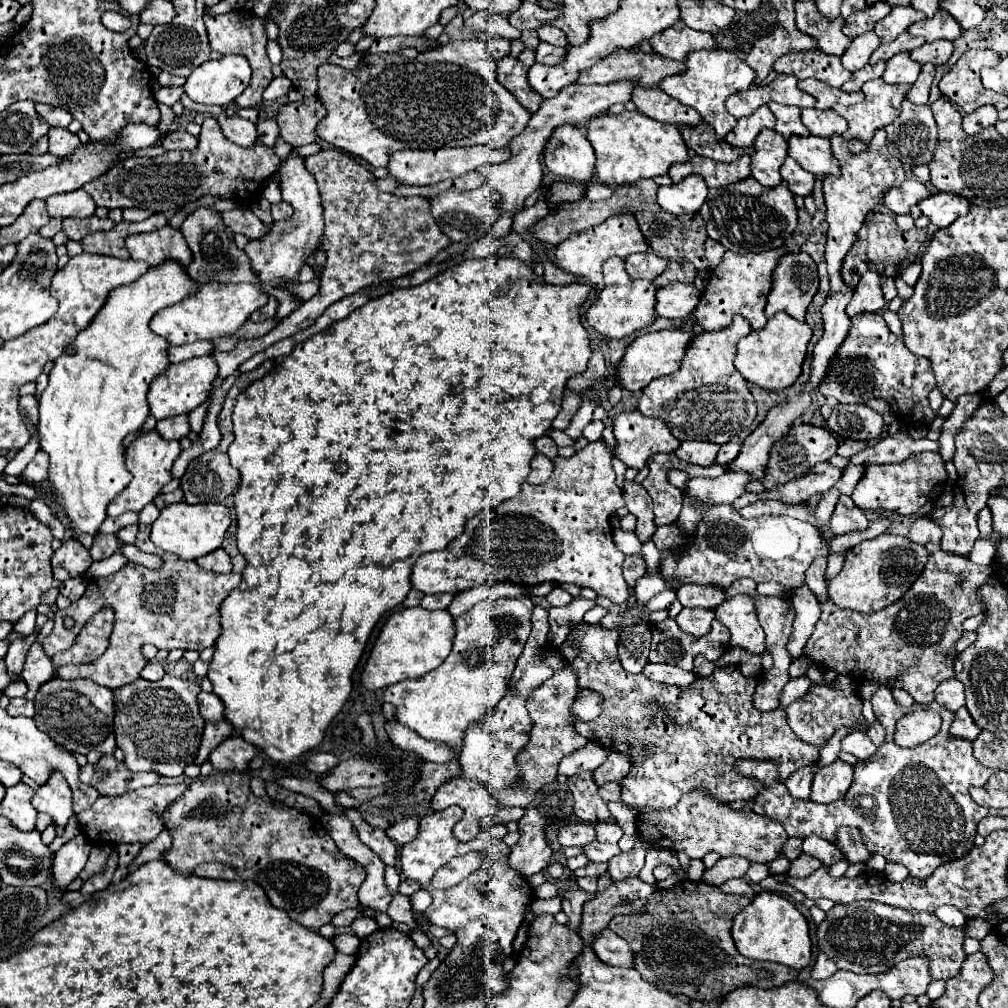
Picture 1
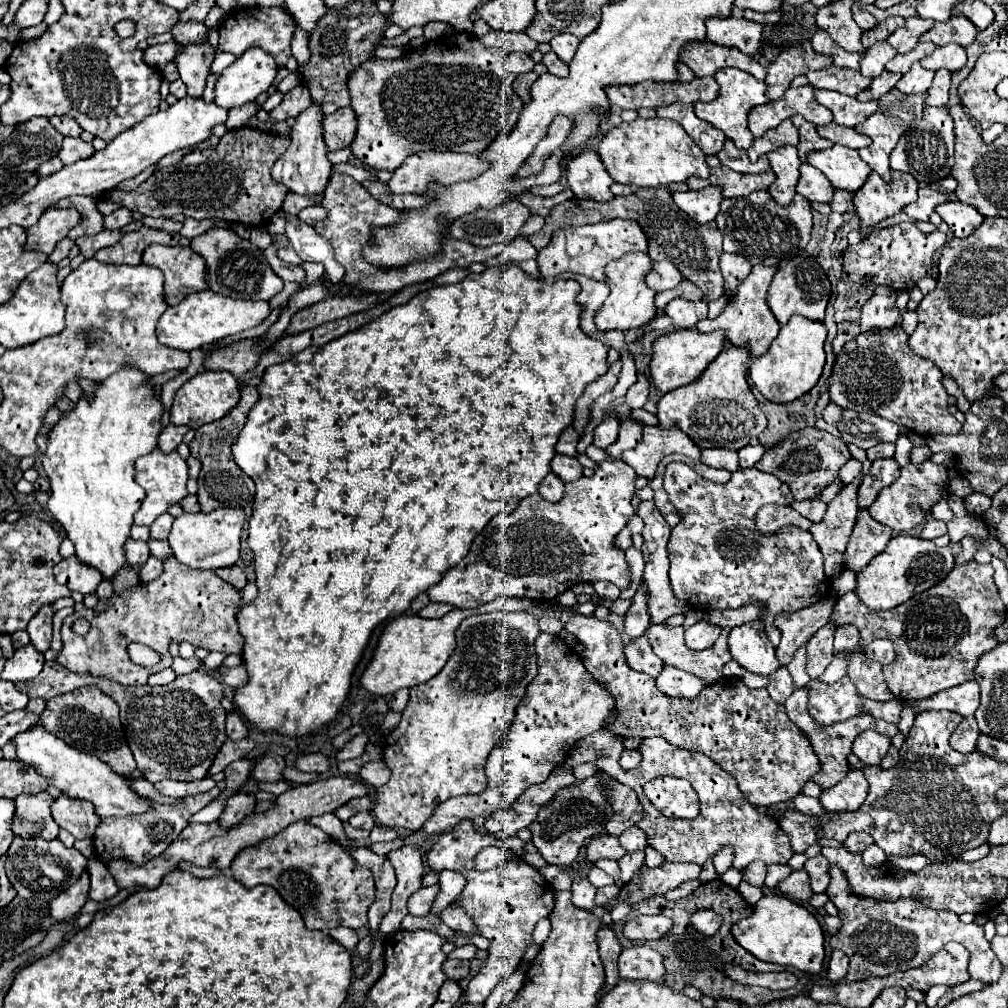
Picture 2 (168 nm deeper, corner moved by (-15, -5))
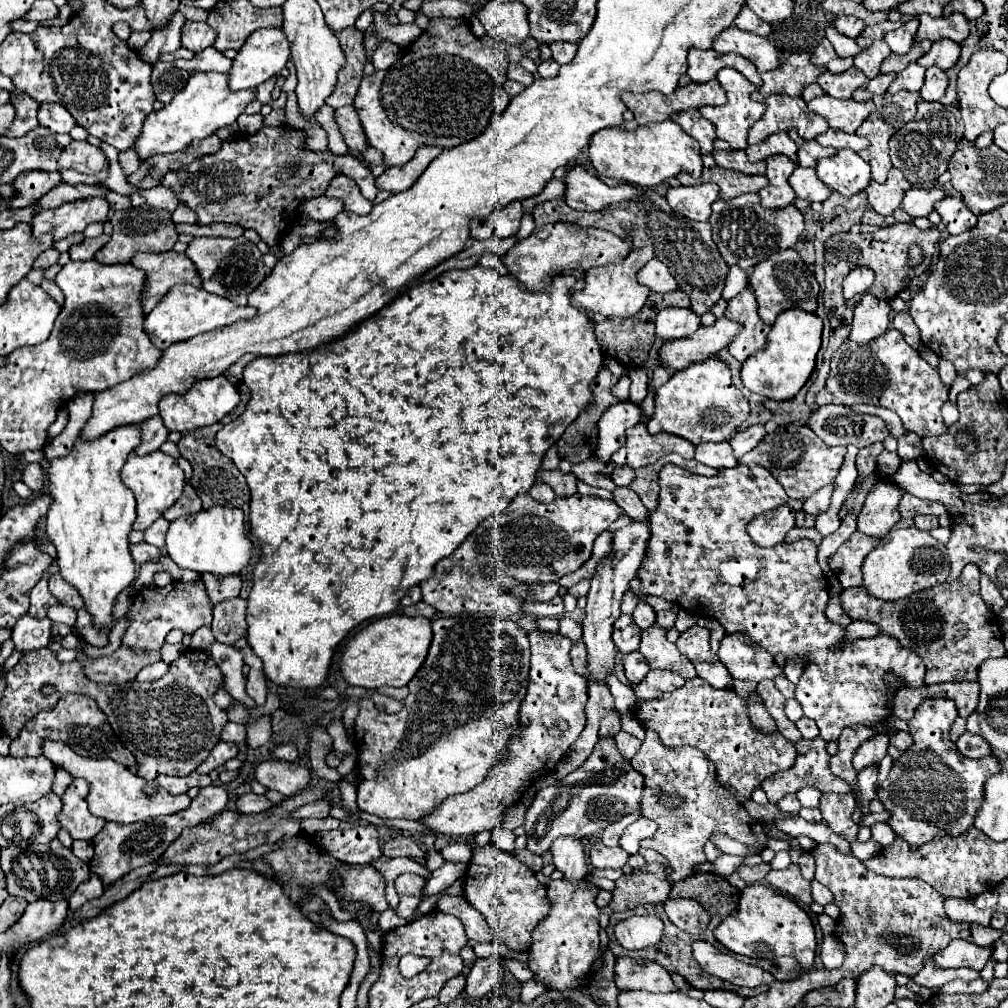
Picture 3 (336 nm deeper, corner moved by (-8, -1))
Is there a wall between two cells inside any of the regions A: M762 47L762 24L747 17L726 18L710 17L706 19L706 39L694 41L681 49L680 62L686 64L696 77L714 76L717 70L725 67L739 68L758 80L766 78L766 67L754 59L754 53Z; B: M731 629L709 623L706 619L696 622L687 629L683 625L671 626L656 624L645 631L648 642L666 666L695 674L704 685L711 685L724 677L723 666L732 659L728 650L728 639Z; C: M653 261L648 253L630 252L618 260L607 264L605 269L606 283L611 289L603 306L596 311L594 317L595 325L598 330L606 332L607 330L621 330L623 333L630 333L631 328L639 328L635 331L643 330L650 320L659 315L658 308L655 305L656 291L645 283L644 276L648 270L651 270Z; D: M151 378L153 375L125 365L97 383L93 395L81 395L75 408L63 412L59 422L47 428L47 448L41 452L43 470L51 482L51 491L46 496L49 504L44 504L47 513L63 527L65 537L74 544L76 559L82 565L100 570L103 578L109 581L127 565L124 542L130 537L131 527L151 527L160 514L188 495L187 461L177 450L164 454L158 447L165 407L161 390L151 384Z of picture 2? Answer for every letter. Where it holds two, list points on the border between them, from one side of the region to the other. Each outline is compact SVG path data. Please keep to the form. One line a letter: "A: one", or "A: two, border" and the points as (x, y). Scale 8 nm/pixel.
A: two, border (705, 39), (710, 39), (722, 45), (728, 45), (731, 48), (740, 49), (753, 57)
B: two, border (722, 628), (718, 637), (709, 647), (699, 650), (692, 649), (684, 642), (685, 629)
C: one
D: two, border (157, 447), (142, 455), (134, 464), (134, 479), (145, 493), (133, 515), (134, 524)

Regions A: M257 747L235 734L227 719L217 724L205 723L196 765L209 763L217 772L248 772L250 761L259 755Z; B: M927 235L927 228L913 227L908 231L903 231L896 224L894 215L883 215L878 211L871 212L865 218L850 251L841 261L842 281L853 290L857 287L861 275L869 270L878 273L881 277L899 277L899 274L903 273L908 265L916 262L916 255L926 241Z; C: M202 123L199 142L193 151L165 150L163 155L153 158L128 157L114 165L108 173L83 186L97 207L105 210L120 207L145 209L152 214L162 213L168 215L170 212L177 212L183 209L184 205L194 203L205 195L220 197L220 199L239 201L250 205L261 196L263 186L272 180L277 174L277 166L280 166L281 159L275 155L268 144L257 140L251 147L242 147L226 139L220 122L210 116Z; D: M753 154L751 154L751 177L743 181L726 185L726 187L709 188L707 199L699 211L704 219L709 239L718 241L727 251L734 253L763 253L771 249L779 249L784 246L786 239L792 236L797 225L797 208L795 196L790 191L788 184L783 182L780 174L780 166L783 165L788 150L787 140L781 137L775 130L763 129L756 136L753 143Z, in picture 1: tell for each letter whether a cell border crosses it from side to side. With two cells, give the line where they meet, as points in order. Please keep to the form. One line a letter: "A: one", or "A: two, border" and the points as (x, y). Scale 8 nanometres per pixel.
A: two, border (235, 734), (226, 738), (208, 756), (209, 760)
B: one
C: one
D: two, border (751, 177), (755, 178), (763, 186), (768, 187), (774, 187), (782, 182)

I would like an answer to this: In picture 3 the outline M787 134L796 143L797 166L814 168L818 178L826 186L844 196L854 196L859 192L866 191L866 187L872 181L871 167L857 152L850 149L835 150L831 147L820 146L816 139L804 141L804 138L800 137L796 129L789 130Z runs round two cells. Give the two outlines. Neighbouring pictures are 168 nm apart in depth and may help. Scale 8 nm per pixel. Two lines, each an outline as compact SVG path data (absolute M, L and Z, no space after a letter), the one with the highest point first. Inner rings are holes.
M796 129L789 130L787 134L796 143L797 166L816 169L818 160L834 157L837 154L837 150L831 147L820 146L816 139L804 141L804 138L800 137Z
M850 149L837 150L836 156L821 158L815 170L826 186L844 196L866 191L872 181L868 162Z

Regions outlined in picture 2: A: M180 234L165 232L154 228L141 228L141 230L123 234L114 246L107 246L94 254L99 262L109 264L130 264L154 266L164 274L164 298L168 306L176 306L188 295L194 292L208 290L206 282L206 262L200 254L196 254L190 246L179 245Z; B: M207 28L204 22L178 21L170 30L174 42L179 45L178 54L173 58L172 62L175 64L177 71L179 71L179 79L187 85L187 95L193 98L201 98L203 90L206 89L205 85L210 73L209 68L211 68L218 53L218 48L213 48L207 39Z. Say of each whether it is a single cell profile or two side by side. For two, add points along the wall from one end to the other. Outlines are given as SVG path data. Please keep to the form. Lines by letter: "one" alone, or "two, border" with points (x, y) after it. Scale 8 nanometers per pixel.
A: two, border (178, 243), (174, 245), (151, 243), (141, 254), (142, 262)
B: two, border (206, 39), (192, 42), (179, 45)

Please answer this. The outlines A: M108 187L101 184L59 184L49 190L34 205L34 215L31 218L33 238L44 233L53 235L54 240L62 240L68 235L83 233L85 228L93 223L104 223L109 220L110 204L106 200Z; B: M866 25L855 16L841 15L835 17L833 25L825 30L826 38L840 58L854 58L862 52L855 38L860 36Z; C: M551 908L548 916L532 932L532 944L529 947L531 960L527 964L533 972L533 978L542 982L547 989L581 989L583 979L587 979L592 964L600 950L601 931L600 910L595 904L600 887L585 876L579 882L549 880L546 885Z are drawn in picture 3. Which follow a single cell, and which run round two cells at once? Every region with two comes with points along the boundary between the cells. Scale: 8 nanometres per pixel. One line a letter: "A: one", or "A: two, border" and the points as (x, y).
A: two, border (105, 195), (88, 195), (54, 208), (43, 209), (34, 215)
B: two, border (833, 24), (837, 31), (854, 39)
C: one

